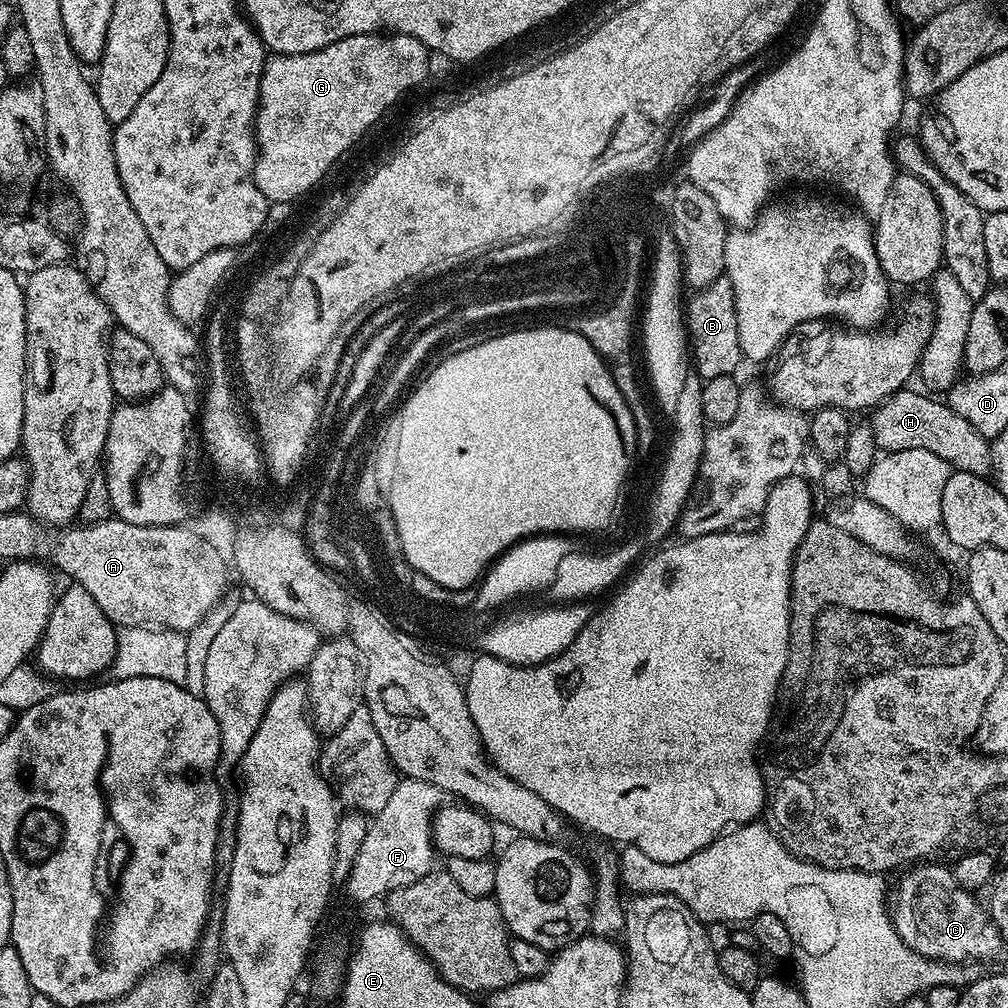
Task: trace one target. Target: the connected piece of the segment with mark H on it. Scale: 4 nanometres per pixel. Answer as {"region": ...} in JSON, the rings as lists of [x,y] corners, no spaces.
{"region":[[[908,386],[901,388],[889,400],[883,400],[871,409],[872,436],[879,451],[889,453],[921,448],[944,459],[952,470],[987,477],[992,471],[990,440],[956,414],[943,399],[910,389]]]}

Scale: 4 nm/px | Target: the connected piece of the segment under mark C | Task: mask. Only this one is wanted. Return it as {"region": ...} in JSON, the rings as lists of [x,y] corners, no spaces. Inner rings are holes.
{"region":[[[924,862],[921,868],[916,868],[913,872],[908,872],[900,880],[900,885],[896,888],[896,897],[891,897],[890,900],[890,915],[892,918],[892,925],[898,930],[898,934],[902,938],[902,942],[906,942],[906,946],[910,950],[914,950],[917,956],[925,956],[928,960],[940,960],[945,964],[967,964],[969,962],[989,962],[988,960],[996,960],[1000,956],[1000,951],[1006,948],[1006,942],[1000,937],[1000,932],[996,929],[995,924],[992,923],[989,913],[985,911],[973,893],[968,892],[966,889],[960,888],[958,882],[955,880],[955,874],[951,867],[946,866],[943,868],[940,864],[928,864],[932,862]]]}

